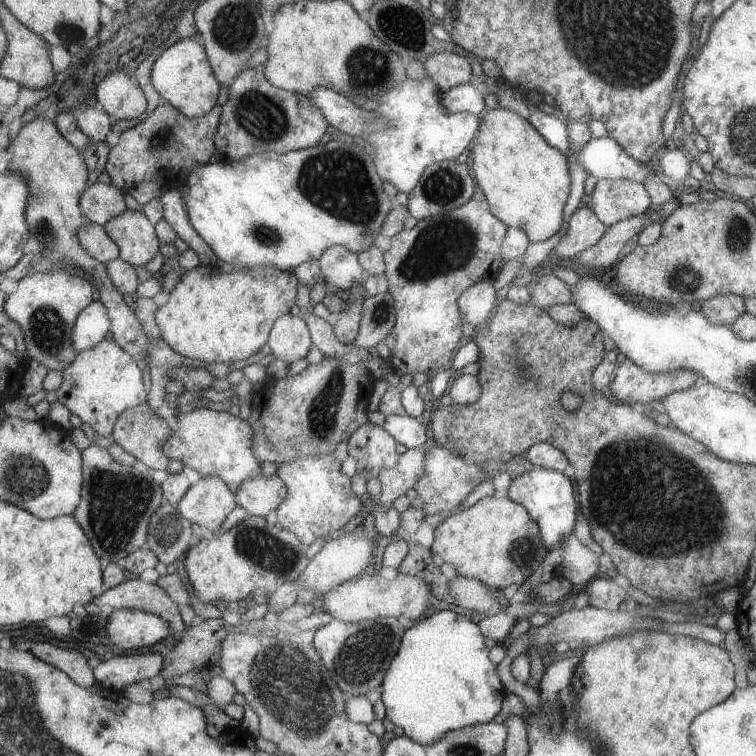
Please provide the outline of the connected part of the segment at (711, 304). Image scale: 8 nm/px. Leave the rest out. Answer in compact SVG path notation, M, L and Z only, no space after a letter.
M727 293L703 302L700 311L713 325L731 326L741 314L745 314L744 298Z

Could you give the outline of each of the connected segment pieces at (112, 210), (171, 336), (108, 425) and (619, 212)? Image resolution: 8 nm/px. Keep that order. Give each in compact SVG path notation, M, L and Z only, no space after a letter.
M93 182L81 194L79 210L88 218L89 223L104 225L126 209L122 194L116 186Z
M198 265L178 277L169 292L169 299L154 312L154 321L160 328L163 340L180 355L203 362L229 362L244 360L259 351L268 340L267 332L277 318L287 315L295 304L295 280L292 272L277 272L274 268L254 267L245 271L221 273L215 265Z
M100 340L95 346L79 351L71 365L61 372L62 381L55 394L59 404L90 426L99 436L110 436L113 422L133 404L140 405L145 388L136 361L113 340Z
M599 179L589 194L588 205L606 226L643 215L649 208L648 191L629 179Z

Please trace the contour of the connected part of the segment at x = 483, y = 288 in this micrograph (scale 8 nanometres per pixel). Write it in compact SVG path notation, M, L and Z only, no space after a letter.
M489 280L476 282L459 296L460 323L477 327L483 319L491 315L497 303L498 294Z

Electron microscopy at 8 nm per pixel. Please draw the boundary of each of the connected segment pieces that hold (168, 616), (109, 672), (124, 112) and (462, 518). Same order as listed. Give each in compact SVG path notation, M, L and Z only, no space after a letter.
M128 576L113 588L97 595L92 602L104 610L131 609L157 615L169 623L176 642L187 627L173 599L161 587L147 583L140 576Z
M159 653L129 654L113 656L102 661L92 670L94 679L105 689L121 691L127 684L138 683L143 679L158 674L166 659Z
M123 68L110 72L94 90L95 104L103 113L114 116L117 121L141 117L147 110L147 99L139 86L130 82Z
M495 496L484 497L464 510L455 510L445 520L436 523L433 531L433 540L430 546L431 554L437 554L443 562L453 565L459 577L475 579L487 585L492 590L505 588L513 582L522 582L543 563L546 555L544 543L540 537L538 524L529 518L524 506L509 500L498 499Z

